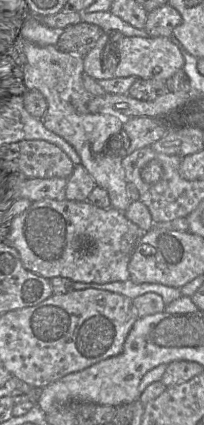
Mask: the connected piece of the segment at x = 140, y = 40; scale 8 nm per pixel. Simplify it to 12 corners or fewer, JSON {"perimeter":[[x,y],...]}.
{"perimeter":[[169,37],[118,38],[116,77],[166,81],[184,57]]}

